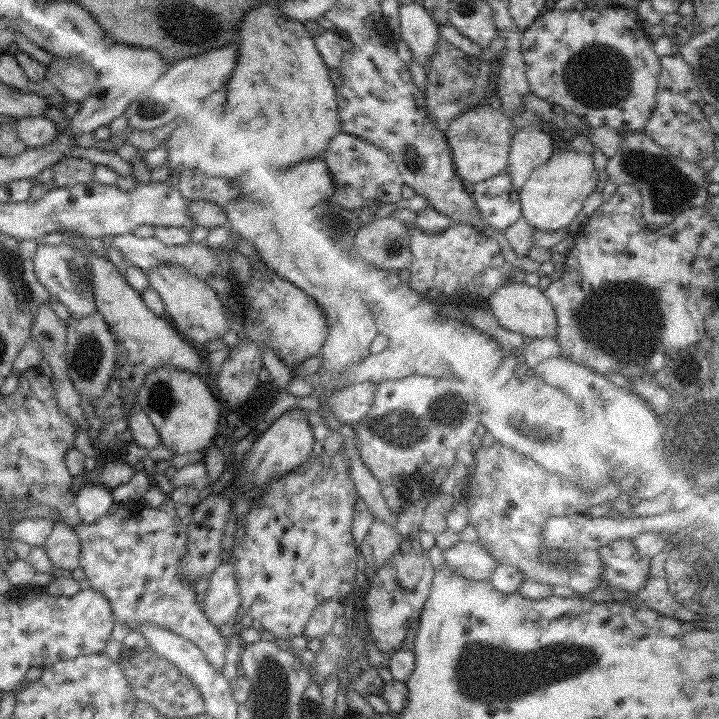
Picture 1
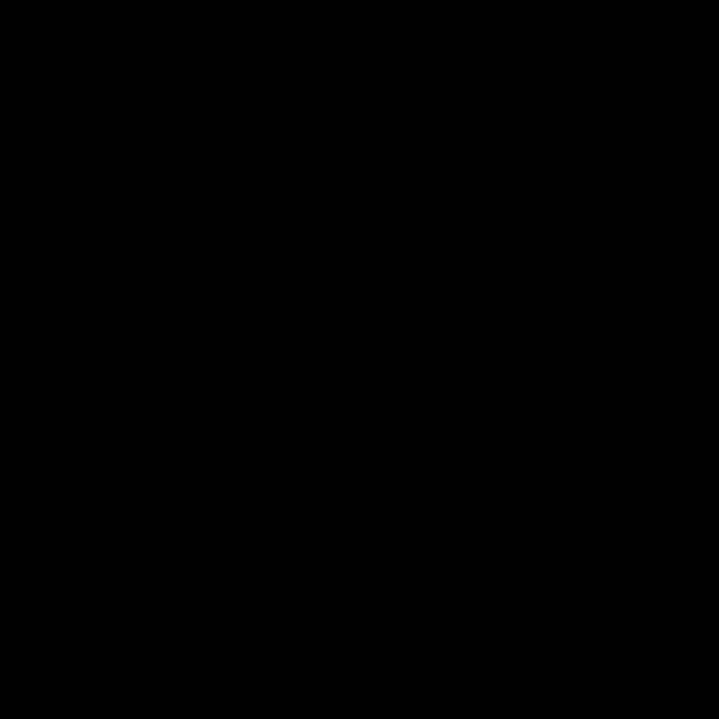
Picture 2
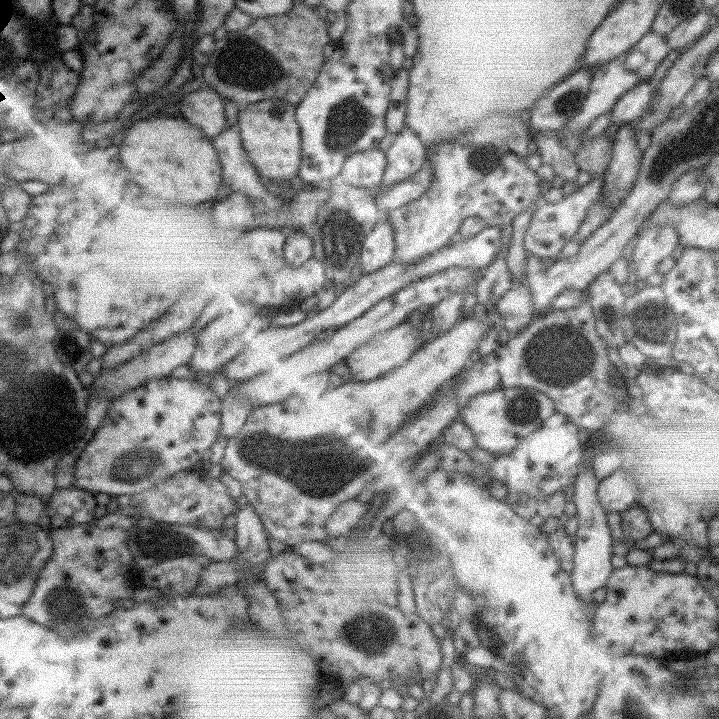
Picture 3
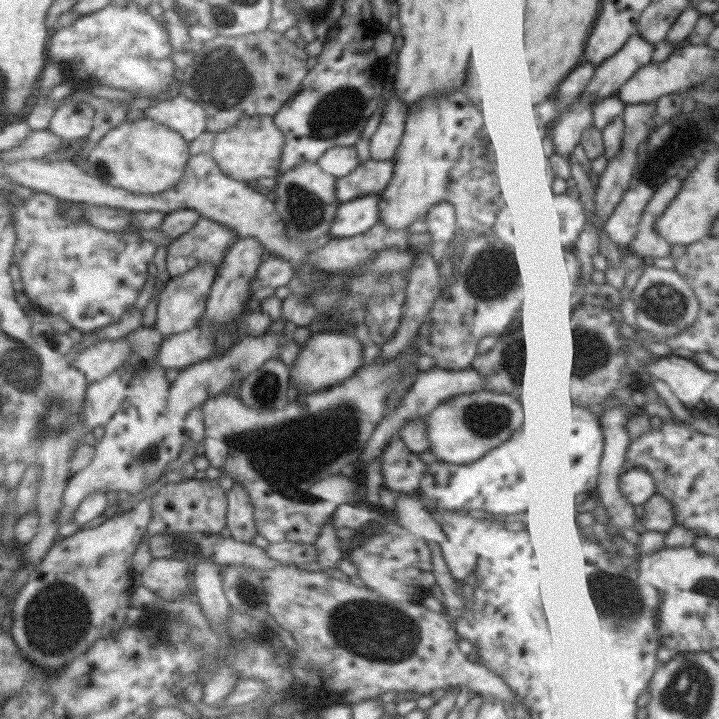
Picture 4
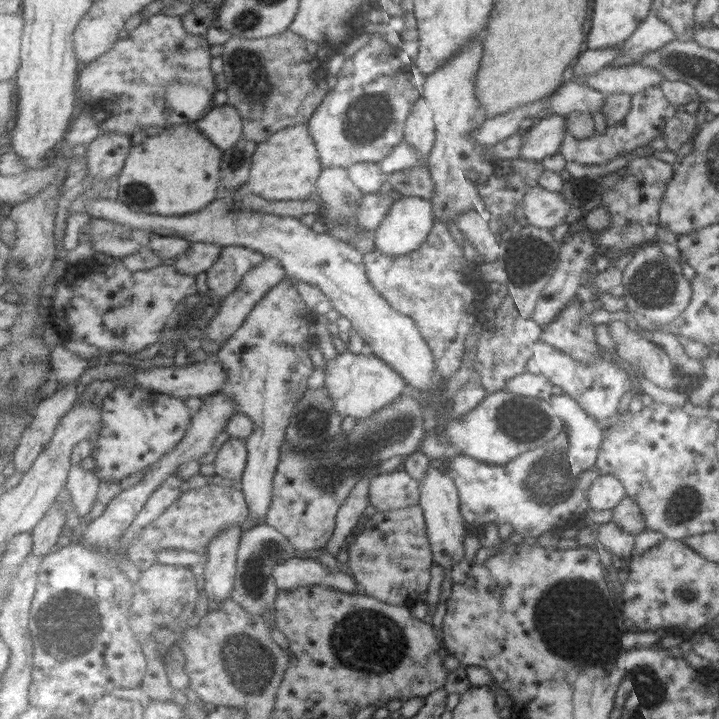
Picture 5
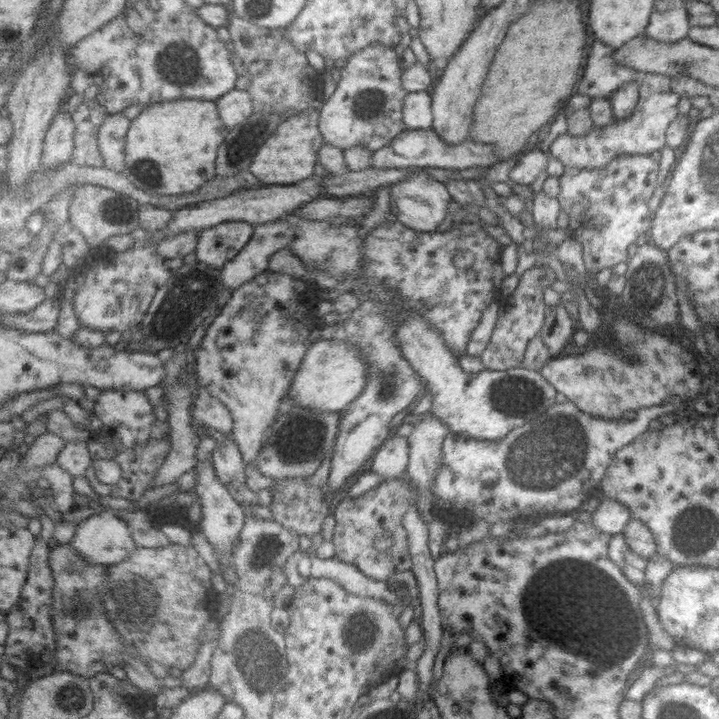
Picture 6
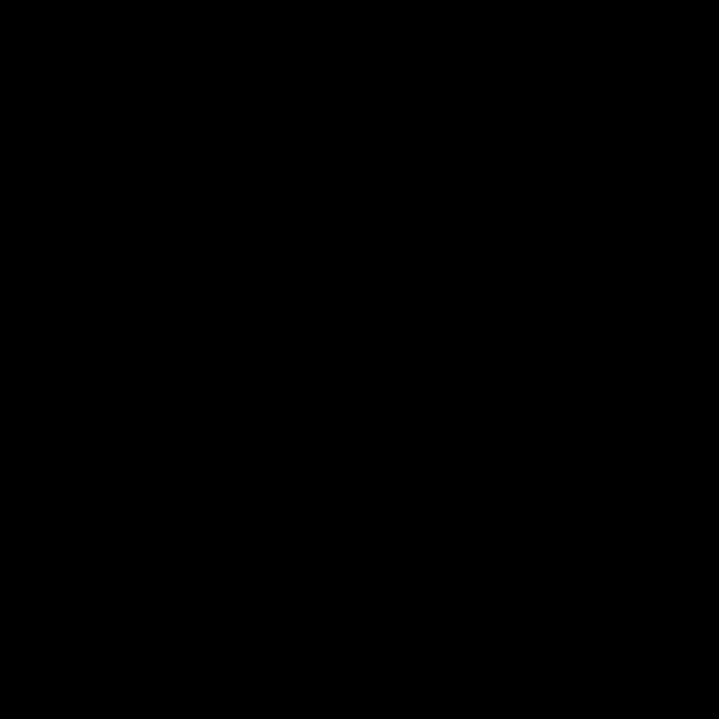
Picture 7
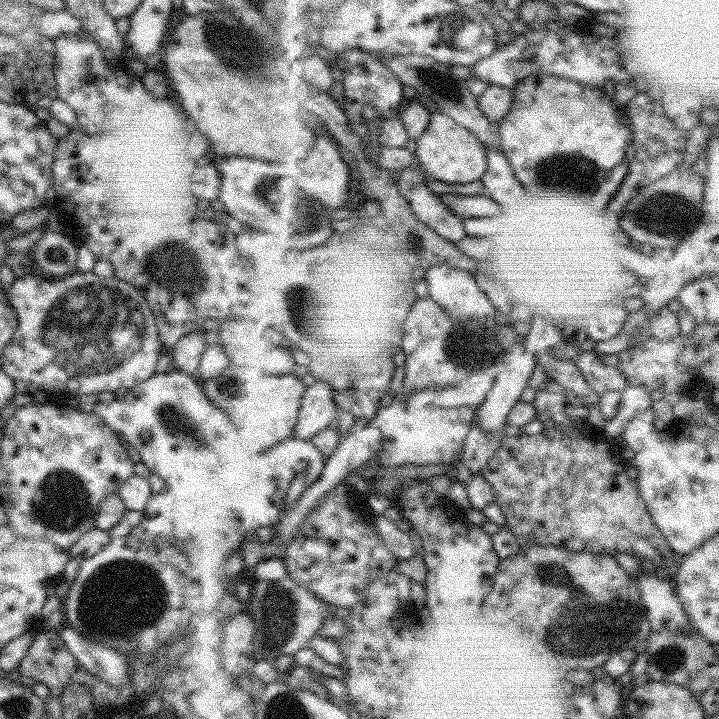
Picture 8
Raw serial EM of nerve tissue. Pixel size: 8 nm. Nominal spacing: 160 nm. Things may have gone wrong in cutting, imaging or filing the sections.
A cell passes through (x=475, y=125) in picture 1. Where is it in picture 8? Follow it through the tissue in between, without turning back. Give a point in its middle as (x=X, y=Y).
(x=445, y=151)

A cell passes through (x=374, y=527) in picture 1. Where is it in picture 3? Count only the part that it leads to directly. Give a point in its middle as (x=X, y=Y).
(x=347, y=519)

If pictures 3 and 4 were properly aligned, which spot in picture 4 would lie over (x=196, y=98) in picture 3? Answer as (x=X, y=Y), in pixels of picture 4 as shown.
(x=172, y=112)

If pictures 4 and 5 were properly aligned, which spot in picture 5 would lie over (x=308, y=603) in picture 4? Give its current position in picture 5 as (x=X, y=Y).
(x=313, y=618)

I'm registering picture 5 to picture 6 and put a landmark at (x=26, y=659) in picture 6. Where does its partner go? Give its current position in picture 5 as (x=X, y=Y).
(x=14, y=684)

